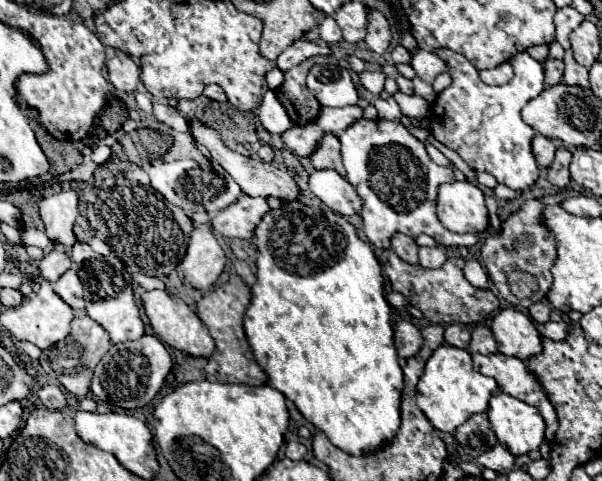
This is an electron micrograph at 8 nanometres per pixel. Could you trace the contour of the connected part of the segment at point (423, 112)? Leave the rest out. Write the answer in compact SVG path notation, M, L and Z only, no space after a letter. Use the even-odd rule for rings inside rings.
M396 92L394 98L400 104L404 116L410 116L410 118L430 116L430 104L424 98L420 98L420 96L406 96L402 92Z

